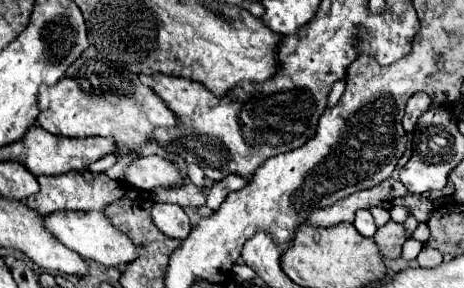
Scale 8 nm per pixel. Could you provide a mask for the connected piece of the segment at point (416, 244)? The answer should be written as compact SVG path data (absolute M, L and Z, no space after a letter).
M408 239L402 247L401 256L404 259L416 259L418 253L422 251L422 247L424 247L424 245L422 245L420 241L416 241L416 239Z

